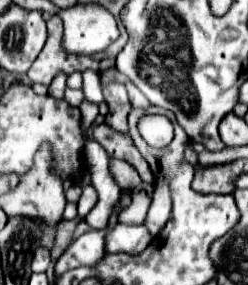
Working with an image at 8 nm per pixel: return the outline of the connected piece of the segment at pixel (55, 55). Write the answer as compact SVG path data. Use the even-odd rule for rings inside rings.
M52 16L48 20L48 40L38 58L34 60L32 68L28 70L30 82L40 82L44 86L50 86L52 78L62 70L66 74L72 72L84 72L84 70L94 70L102 72L110 66L114 66L116 58L86 58L86 56L74 56L62 52L62 20L58 16Z

